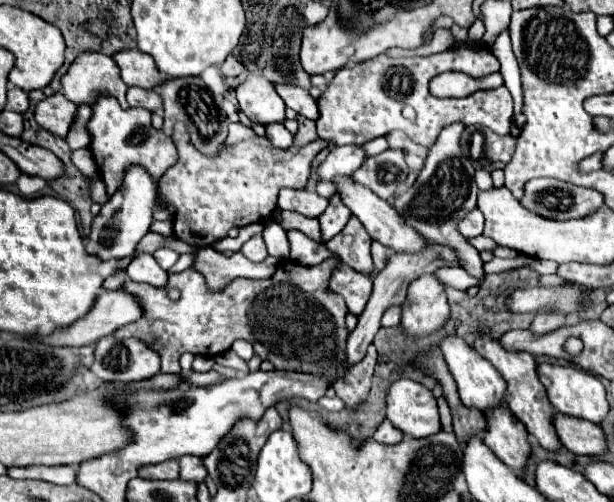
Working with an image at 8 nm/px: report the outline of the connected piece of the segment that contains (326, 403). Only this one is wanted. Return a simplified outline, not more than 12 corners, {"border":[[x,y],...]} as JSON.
{"border":[[341,398],[319,400],[319,406],[327,412],[339,412],[345,408]]}

